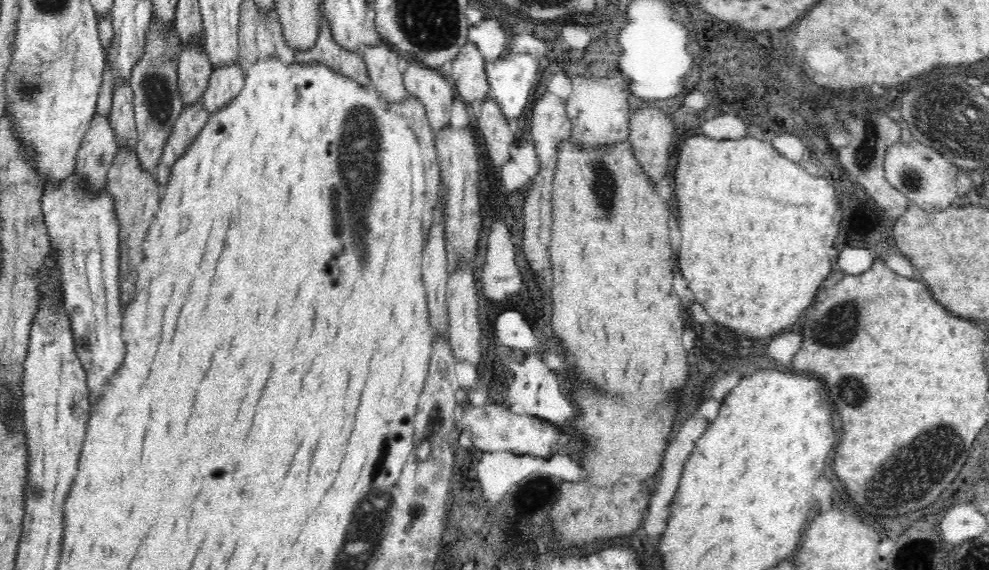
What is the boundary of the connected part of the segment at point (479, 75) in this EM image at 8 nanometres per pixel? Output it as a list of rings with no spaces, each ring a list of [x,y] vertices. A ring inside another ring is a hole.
[[[468,40],[454,60],[446,62],[439,70],[440,75],[453,84],[456,95],[468,105],[489,98],[486,62],[477,46]]]

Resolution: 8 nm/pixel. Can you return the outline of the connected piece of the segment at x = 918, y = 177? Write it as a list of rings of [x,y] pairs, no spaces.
[[[898,140],[886,150],[886,158],[884,158],[887,182],[916,206],[931,212],[942,212],[948,206],[955,204],[958,198],[957,173],[959,170],[944,154],[919,142],[906,144]]]

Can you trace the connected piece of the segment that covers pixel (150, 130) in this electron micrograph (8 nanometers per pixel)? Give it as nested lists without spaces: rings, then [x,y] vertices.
[[[153,16],[148,29],[147,42],[144,46],[144,56],[134,64],[131,84],[133,90],[133,109],[137,128],[136,153],[142,170],[154,173],[156,164],[164,152],[166,142],[174,130],[174,122],[180,116],[184,105],[180,98],[178,86],[178,57],[181,52],[180,34],[176,33],[176,24],[166,29],[164,25],[156,23]]]

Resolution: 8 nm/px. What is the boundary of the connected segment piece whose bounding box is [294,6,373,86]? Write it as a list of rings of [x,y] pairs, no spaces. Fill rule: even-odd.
[[[321,6],[321,26],[318,41],[314,47],[308,50],[294,50],[295,61],[300,64],[304,62],[317,62],[327,66],[328,69],[336,71],[336,74],[344,75],[360,86],[370,86],[373,82],[369,79],[368,70],[360,52],[344,50],[336,44],[332,37],[332,30],[328,27],[324,7]]]

